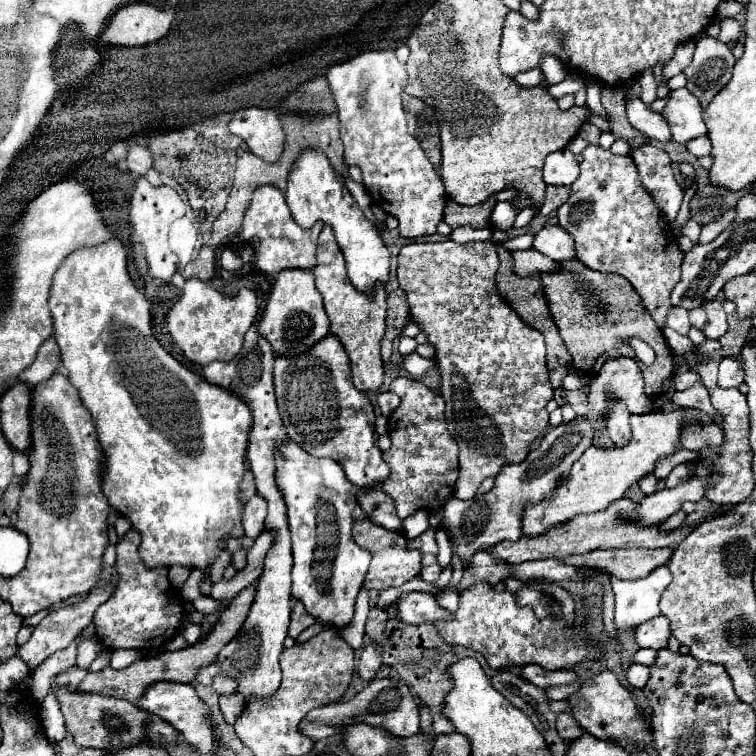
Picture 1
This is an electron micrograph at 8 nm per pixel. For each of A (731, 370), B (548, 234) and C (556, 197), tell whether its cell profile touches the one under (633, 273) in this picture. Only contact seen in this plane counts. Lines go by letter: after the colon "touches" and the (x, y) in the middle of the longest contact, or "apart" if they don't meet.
A: apart
B: touches (573, 238)
C: touches (566, 200)

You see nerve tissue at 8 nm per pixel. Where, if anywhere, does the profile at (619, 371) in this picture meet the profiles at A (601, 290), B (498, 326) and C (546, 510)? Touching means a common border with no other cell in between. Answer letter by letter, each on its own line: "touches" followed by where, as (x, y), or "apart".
A: touches (614, 357)
B: apart
C: touches (641, 413)

